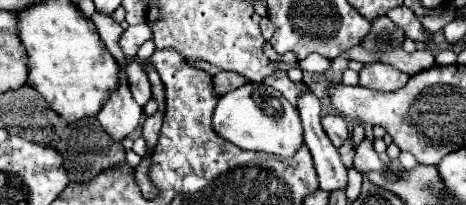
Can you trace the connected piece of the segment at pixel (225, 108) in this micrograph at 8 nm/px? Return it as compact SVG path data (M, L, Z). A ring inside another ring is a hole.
M245 84L219 98L213 114L215 132L243 150L259 150L289 158L303 144L303 124L297 108L267 84Z

